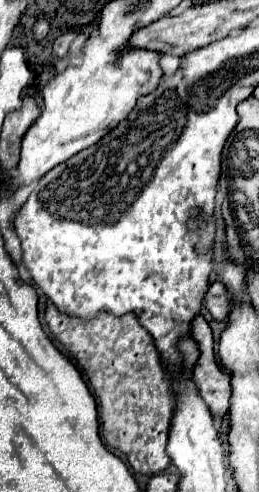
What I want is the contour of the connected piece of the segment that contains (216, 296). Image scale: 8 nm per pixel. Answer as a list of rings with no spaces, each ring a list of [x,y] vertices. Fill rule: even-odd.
[[[211,282],[209,290],[205,292],[203,306],[211,312],[213,318],[217,318],[217,320],[225,320],[227,318],[227,292],[225,292],[223,284]]]

